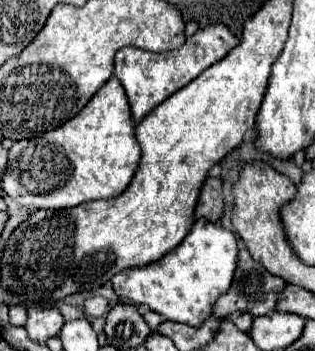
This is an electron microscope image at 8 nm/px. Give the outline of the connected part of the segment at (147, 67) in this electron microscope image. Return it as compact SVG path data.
M214 23L204 29L198 29L192 37L186 37L186 43L176 51L166 53L150 53L142 51L138 47L122 47L116 53L114 63L114 75L120 79L128 101L134 123L142 121L154 107L158 107L162 101L166 101L170 95L192 83L204 69L218 63L230 49L234 49L240 41L228 31L226 25Z

